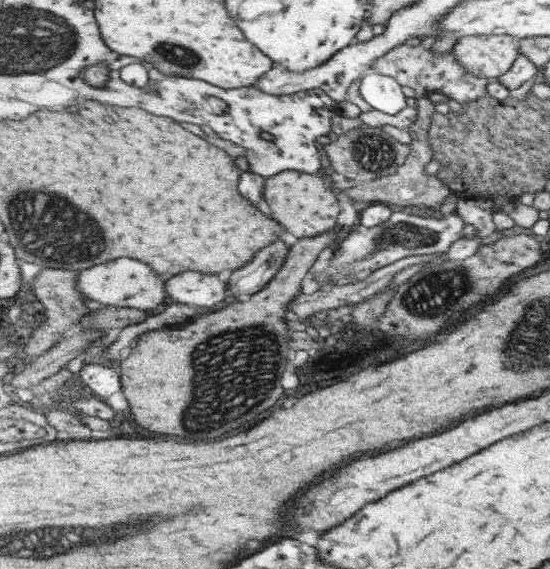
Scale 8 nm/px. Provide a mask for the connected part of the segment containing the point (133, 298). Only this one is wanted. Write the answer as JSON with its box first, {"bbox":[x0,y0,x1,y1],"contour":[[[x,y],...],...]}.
{"bbox":[77,258,167,311],"contour":[[[119,258],[119,260],[109,260],[105,264],[93,266],[89,270],[79,271],[79,282],[77,289],[84,294],[85,298],[90,298],[107,306],[122,306],[138,308],[150,311],[163,304],[167,298],[167,288],[165,280],[145,262],[133,260],[133,258]]]}

